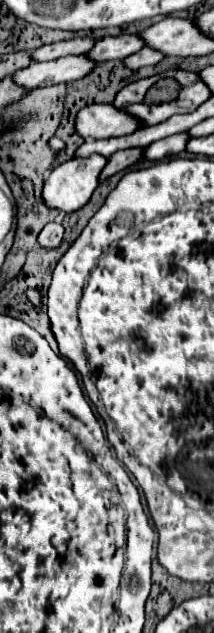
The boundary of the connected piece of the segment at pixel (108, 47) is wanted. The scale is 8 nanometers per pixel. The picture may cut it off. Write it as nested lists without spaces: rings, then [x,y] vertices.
[[[126,34],[126,36],[106,36],[96,42],[94,50],[88,52],[88,56],[96,62],[108,62],[108,60],[124,60],[138,50],[142,50],[146,42],[138,34]]]

